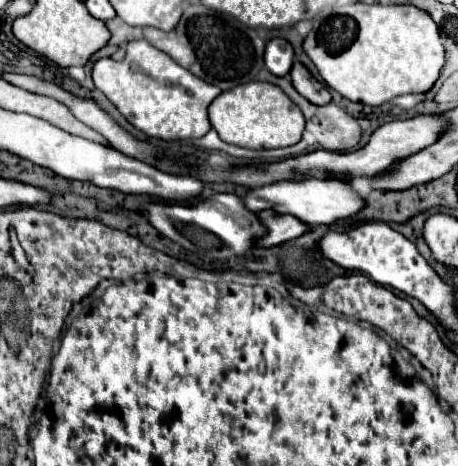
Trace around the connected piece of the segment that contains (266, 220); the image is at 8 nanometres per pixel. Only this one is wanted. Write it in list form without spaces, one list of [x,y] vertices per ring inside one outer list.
[[[262,211],[258,213],[262,223],[268,227],[268,235],[264,239],[258,241],[260,247],[274,247],[274,245],[280,245],[280,243],[286,243],[286,241],[292,241],[308,231],[312,231],[310,225],[298,221],[296,217],[290,217],[290,215],[282,215],[282,213],[270,213],[270,211]]]

